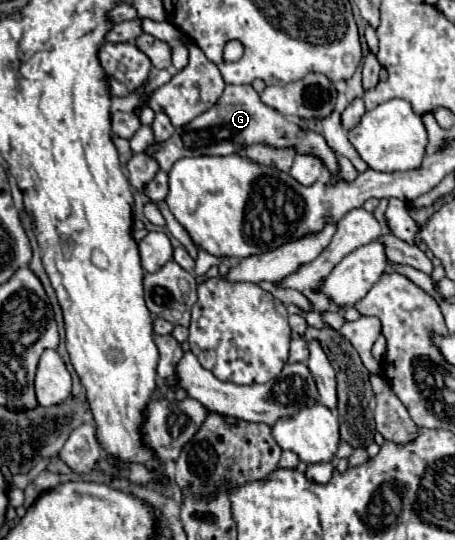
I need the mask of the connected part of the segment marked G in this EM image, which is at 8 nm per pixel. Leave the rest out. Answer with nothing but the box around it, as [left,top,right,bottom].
[149,85,339,175]

